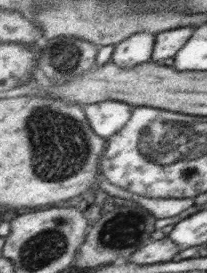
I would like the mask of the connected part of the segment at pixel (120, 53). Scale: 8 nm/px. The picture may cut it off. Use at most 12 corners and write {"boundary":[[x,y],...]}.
{"boundary":[[142,31],[115,45],[112,62],[135,67],[152,59],[155,34]]}

